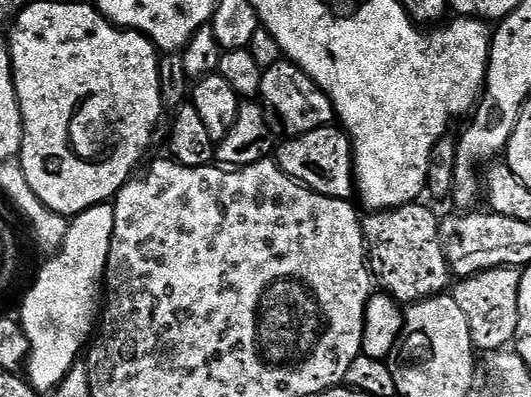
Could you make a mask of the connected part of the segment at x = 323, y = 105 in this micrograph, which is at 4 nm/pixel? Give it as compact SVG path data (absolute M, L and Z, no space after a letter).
M285 59L262 70L258 97L270 132L278 139L316 131L316 127L329 125L336 117L329 95L301 67Z

